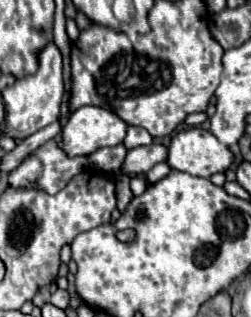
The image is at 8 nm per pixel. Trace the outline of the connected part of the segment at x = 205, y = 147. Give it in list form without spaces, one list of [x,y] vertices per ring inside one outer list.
[[[190,127],[172,139],[166,163],[172,169],[208,179],[216,173],[226,173],[234,163],[234,155],[210,131]]]

